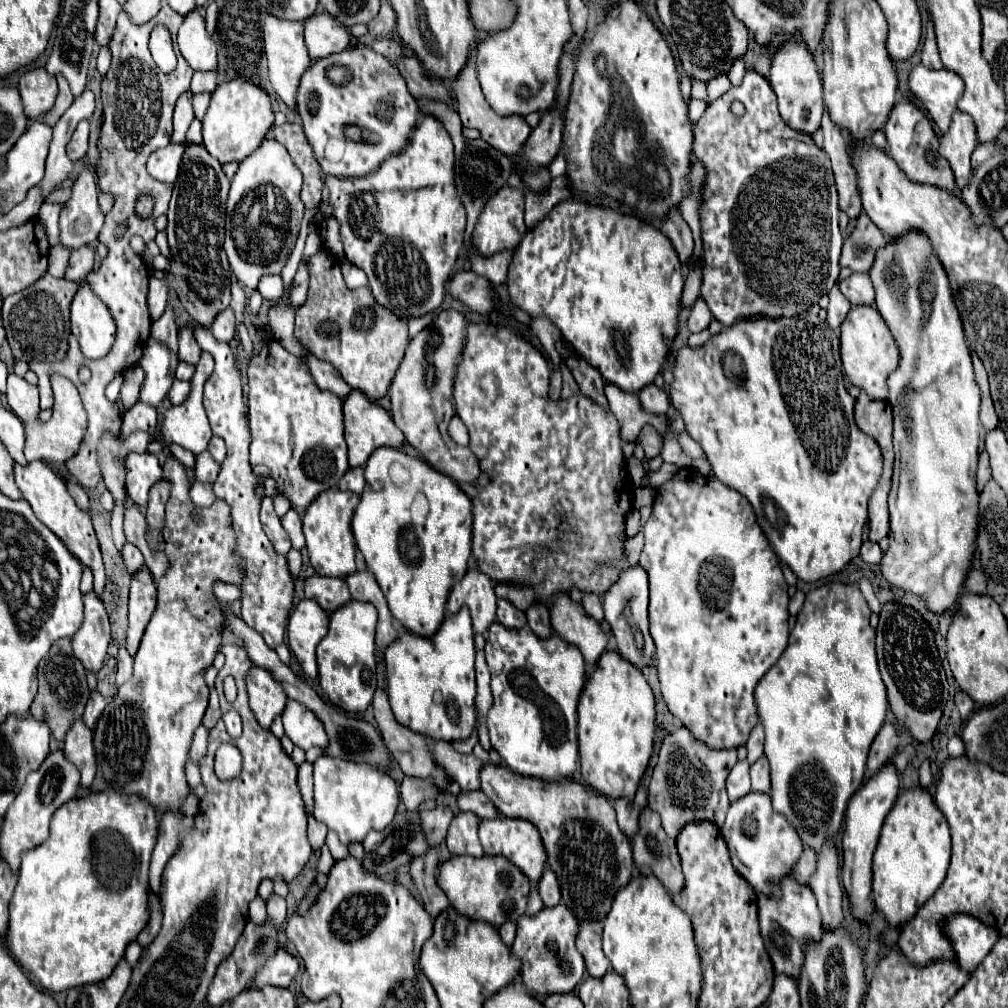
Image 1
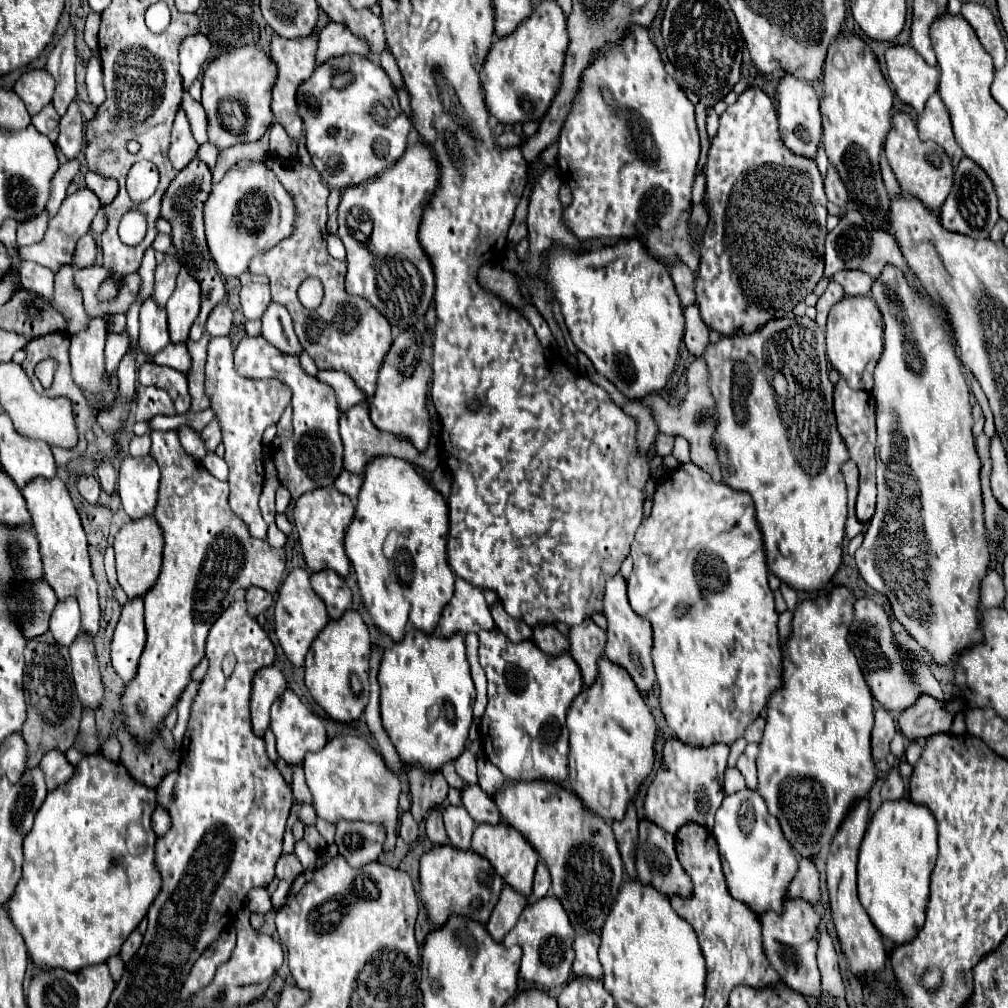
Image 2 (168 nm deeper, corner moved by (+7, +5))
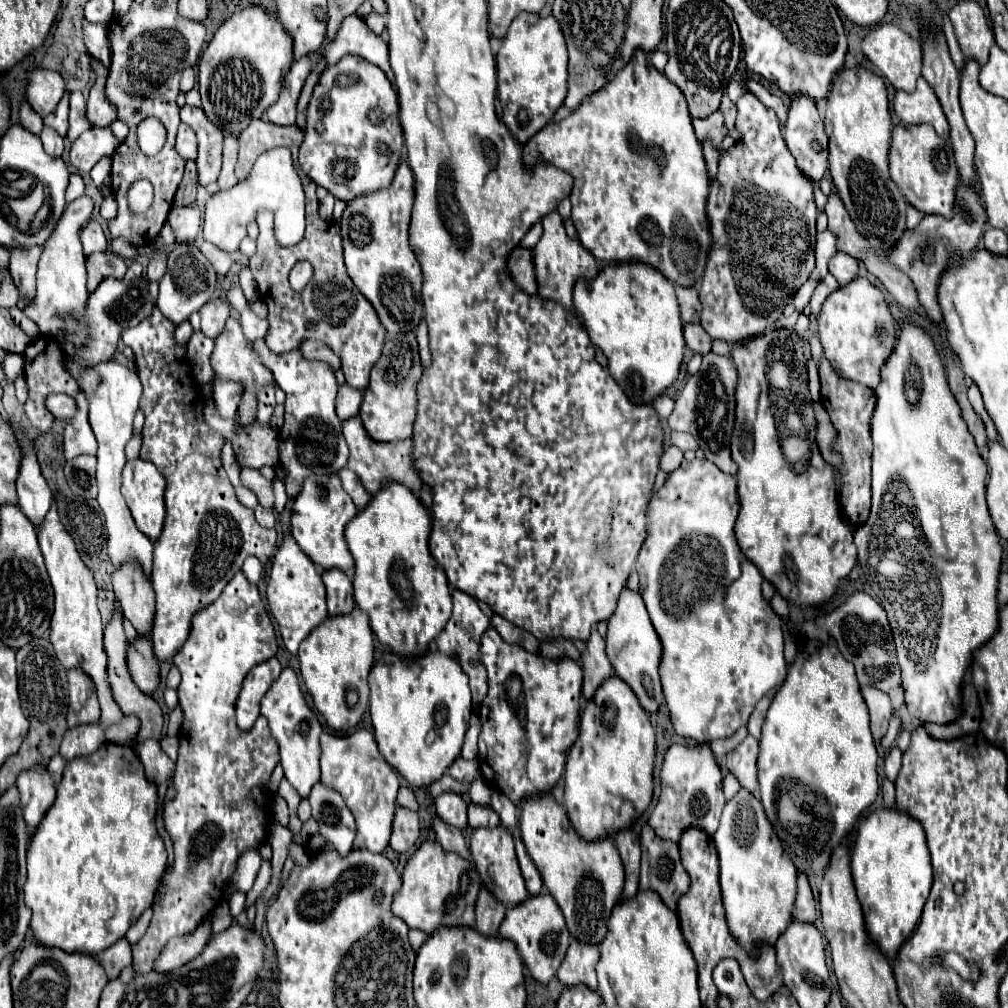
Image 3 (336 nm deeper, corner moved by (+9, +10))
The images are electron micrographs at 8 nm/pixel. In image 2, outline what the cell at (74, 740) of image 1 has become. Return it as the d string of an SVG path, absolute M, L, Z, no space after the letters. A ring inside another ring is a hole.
M51 750L49 754L45 754L45 758L41 758L39 766L41 766L41 770L45 770L45 780L47 780L49 792L55 790L57 786L65 784L73 776L73 770L75 770L65 760L65 754L61 754L57 750Z

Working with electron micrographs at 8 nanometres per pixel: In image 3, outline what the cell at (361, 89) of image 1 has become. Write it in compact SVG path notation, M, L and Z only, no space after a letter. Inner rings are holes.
M347 55L343 61L327 67L319 77L307 107L305 141L299 149L301 171L309 175L319 187L325 187L333 197L349 201L363 193L387 187L397 165L401 163L401 149L403 131L399 123L397 91L385 73L377 65L371 65L369 61L363 61L363 57L355 55Z

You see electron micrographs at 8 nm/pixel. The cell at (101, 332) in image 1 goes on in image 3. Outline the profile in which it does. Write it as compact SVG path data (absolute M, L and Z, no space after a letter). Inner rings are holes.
M103 361L97 365L83 367L81 375L79 375L79 385L89 403L89 423L95 433L95 439L99 443L99 451L97 451L99 495L97 495L97 501L105 513L105 527L107 527L107 535L109 535L109 559L117 567L119 563L135 557L141 561L145 573L149 573L151 557L153 557L153 543L135 527L135 521L119 491L121 471L127 461L125 445L129 443L129 439L133 435L133 417L135 417L135 411L139 409L139 399L143 395L141 381L135 371L119 365L117 361Z

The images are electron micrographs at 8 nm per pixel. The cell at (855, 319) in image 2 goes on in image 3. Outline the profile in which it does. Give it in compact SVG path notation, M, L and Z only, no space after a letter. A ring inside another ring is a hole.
M857 277L827 297L817 321L825 357L835 373L873 389L879 383L879 369L889 357L897 337L897 321L891 317L883 293L867 279Z

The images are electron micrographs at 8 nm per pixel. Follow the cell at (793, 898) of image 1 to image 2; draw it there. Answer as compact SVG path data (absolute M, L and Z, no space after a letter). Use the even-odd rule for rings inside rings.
M787 898L783 904L783 914L765 912L761 918L763 926L763 948L771 962L771 966L779 972L781 982L789 986L789 990L797 990L801 996L809 998L811 1004L819 1000L819 970L817 970L817 926L821 916L817 910L805 900Z

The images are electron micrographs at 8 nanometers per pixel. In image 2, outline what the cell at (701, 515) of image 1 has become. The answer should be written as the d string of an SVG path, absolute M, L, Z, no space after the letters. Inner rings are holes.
M683 464L677 470L673 470L663 482L657 484L655 500L653 500L653 510L651 514L641 522L637 536L631 546L631 558L633 558L633 570L627 580L629 586L629 602L633 610L641 616L645 616L651 626L653 626L653 664L655 664L655 674L657 674L657 686L659 686L659 700L661 700L661 710L665 714L667 726L675 732L675 736L689 744L689 746L711 746L711 744L733 744L737 738L743 736L745 728L761 710L765 708L769 696L781 686L781 646L779 646L779 634L777 634L777 612L775 612L775 602L773 602L773 592L767 584L767 562L765 562L765 550L761 542L761 532L757 530L755 522L755 508L753 500L749 494L737 492L725 482L715 482L705 470L701 470L695 464Z

